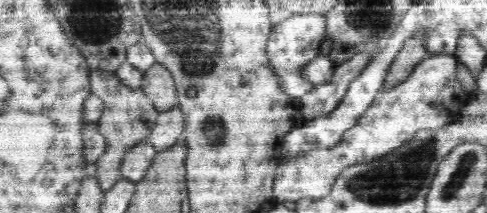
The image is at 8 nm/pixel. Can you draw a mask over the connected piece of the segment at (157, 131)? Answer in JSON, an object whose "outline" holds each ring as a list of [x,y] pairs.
{"outline":[[[176,105],[169,110],[160,112],[148,135],[148,140],[157,152],[171,148],[183,135],[185,121],[181,109]]]}

